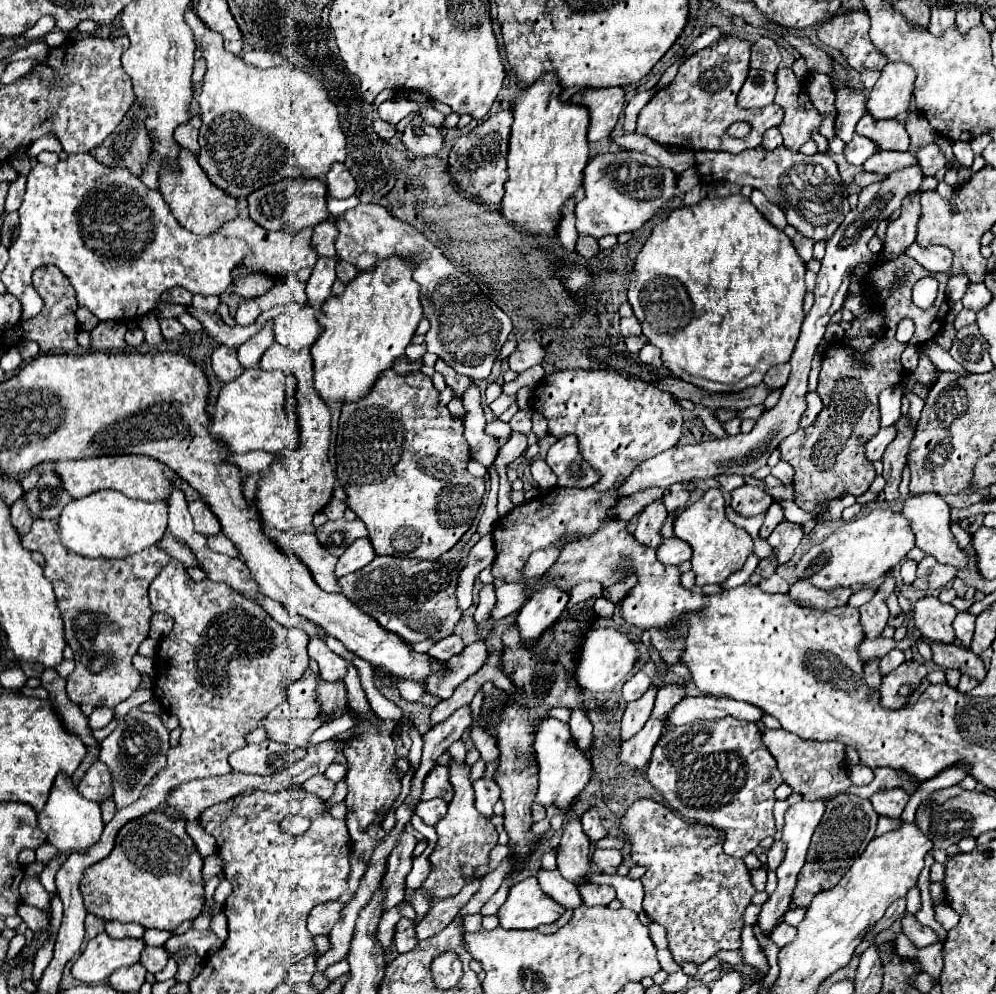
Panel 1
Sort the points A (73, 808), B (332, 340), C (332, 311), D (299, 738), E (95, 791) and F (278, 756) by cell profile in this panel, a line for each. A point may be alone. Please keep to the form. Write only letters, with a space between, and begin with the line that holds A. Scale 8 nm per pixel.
A
B C
D
E
F

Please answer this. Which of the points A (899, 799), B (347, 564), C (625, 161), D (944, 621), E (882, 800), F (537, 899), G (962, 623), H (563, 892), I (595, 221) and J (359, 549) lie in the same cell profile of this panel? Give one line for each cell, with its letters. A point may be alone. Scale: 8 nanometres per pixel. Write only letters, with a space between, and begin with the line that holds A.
A E
B J
C I
D
F
G
H

